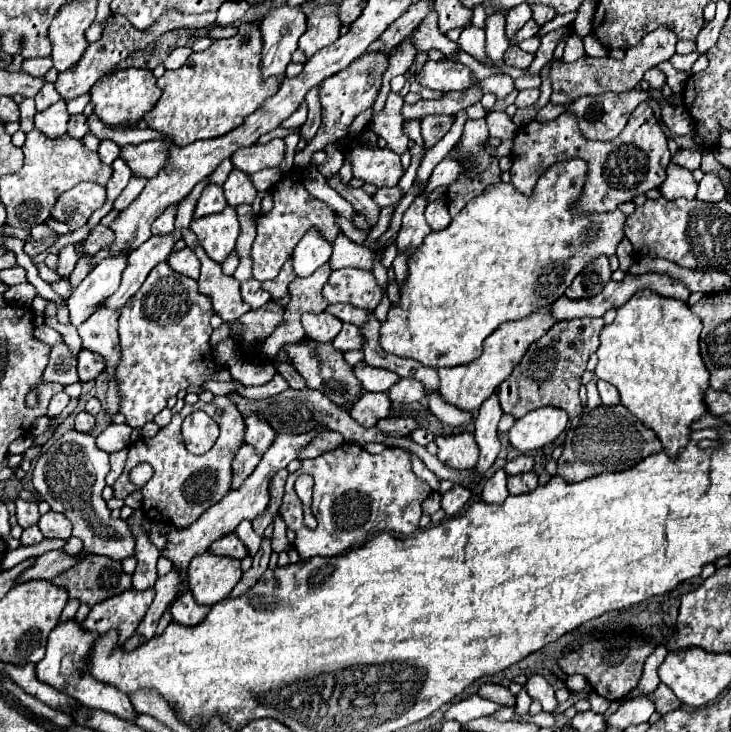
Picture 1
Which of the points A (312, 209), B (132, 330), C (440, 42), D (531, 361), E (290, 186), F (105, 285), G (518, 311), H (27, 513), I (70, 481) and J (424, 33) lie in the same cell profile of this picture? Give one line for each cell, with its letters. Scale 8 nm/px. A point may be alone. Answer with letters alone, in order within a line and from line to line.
A E
B
C J
D
F
G
H
I

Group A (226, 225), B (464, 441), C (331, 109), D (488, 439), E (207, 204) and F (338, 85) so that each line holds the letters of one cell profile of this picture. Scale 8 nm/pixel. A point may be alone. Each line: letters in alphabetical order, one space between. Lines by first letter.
A
B
C F
D
E

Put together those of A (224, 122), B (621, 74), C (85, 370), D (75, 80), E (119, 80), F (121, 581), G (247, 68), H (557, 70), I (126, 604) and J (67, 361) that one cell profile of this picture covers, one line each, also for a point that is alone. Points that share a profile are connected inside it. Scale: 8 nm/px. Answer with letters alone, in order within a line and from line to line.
A G
B H
C
D
E
F
I
J

